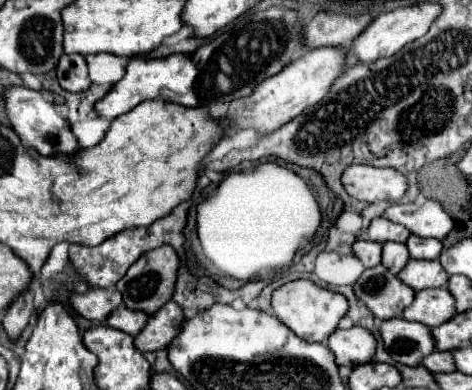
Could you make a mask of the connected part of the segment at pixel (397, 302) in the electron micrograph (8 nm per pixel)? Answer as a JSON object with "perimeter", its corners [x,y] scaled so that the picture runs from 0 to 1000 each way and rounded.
{"perimeter":[[[811,679],[773,690],[761,721],[752,721],[748,746],[756,767],[769,772],[782,787],[782,797],[811,823],[845,813],[879,756],[879,746],[871,746]]]}

